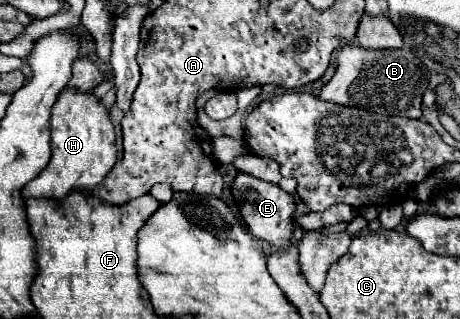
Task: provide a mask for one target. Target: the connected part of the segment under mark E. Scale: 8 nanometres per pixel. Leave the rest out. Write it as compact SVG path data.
M237 174L235 184L233 184L233 196L239 204L239 210L241 210L245 224L251 228L251 234L255 238L267 242L275 250L291 246L293 216L295 216L295 200L291 194L283 192L277 184L263 182L259 178L249 176L249 174Z

